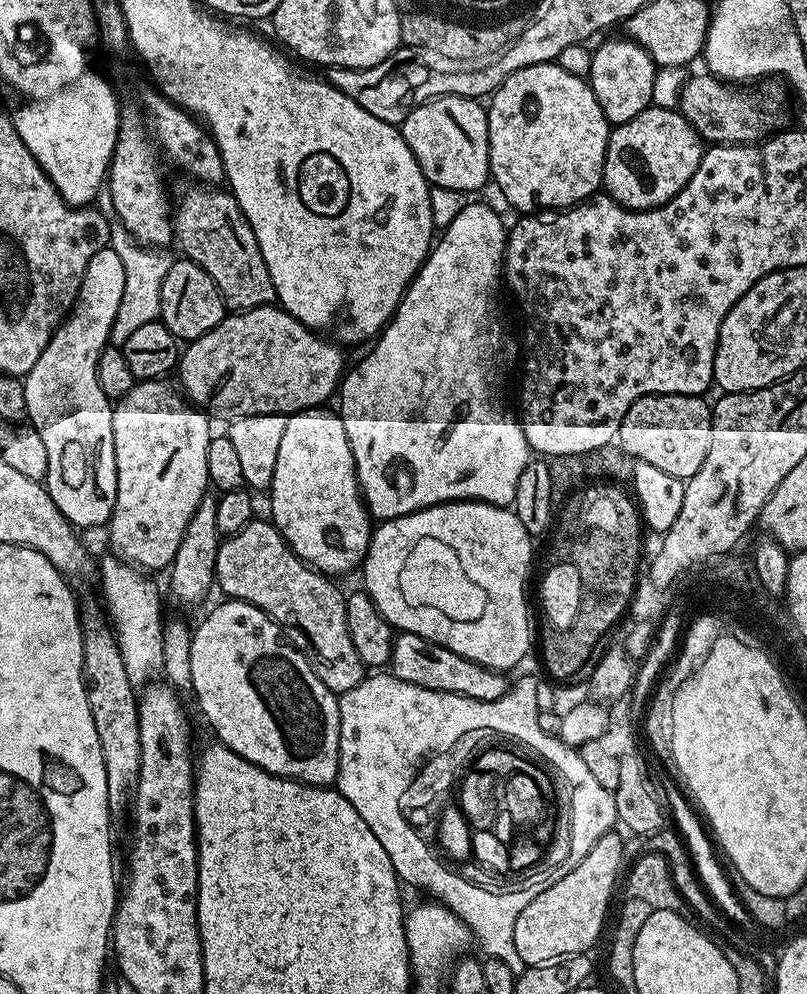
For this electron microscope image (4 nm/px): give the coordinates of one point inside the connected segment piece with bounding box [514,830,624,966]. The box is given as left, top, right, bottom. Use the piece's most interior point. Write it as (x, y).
(564, 919)

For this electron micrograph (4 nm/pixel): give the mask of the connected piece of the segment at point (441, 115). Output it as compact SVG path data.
M438 96L427 100L404 119L399 130L431 187L471 194L489 183L488 109L479 99Z

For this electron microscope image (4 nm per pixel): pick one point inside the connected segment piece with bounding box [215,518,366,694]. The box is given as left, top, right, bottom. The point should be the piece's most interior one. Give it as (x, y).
(256, 565)

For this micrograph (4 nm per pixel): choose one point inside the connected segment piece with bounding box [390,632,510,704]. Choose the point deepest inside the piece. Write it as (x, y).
(415, 659)

